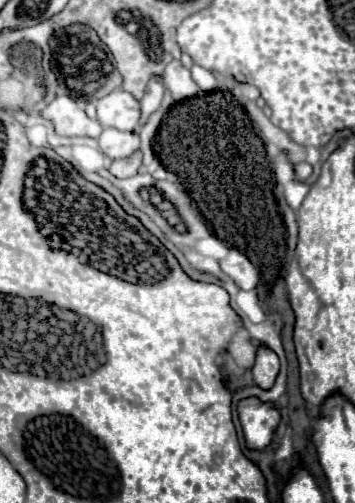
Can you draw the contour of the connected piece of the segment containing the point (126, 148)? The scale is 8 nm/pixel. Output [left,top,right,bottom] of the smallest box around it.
[100,129,140,161]

